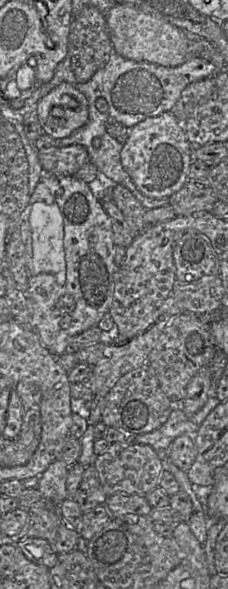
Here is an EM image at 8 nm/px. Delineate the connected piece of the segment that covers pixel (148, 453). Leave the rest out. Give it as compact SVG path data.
M112 443L94 462L100 482L106 495L139 494L147 495L159 487L160 477L164 471L163 462L157 452L149 445L134 443L123 445Z

